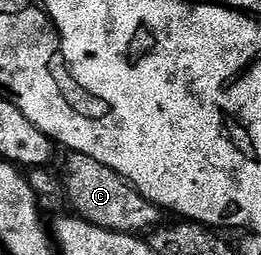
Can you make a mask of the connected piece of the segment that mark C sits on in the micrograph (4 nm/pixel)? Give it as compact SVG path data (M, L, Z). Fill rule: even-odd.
M76 154L66 155L67 163L61 169L63 187L67 189L67 200L70 209L78 217L92 222L97 228L112 230L118 234L146 235L164 221L164 211L153 204L137 188L133 188L113 168L105 168L105 164L93 160L93 156Z

